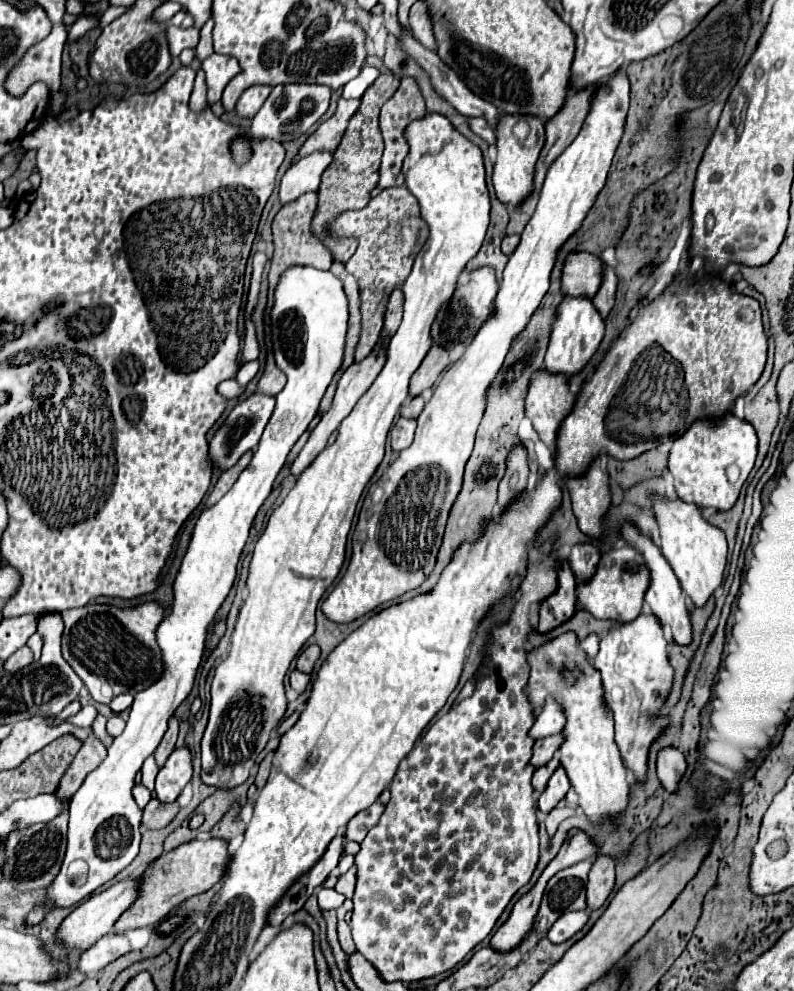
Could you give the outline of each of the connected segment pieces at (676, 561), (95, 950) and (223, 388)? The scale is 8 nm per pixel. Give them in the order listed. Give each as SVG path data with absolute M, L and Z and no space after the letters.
M653 495L653 511L661 533L661 551L667 563L673 567L681 589L687 593L695 607L705 607L709 597L721 587L727 565L727 541L725 533L709 525L701 511L685 501L669 501L667 497Z
M103 935L103 939L99 939L99 943L95 943L95 947L89 947L81 959L79 959L79 971L83 971L85 975L95 971L95 969L103 969L105 965L109 965L111 961L119 959L121 955L129 953L131 945L127 941L125 935Z
M235 379L223 381L223 383L219 385L219 393L221 393L223 397L227 397L227 399L235 399L235 397L243 395L243 391L245 391L245 387L241 387L239 383L235 383Z

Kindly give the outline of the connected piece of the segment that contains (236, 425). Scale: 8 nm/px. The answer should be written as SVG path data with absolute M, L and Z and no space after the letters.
M255 393L251 395L249 399L241 401L231 413L229 417L225 419L225 423L221 425L221 429L217 431L217 435L213 437L211 445L209 445L209 455L213 461L217 461L219 469L221 471L227 471L231 469L239 457L249 451L249 449L255 449L259 439L261 439L261 433L273 413L273 407L275 407L275 397L269 397L269 395L263 395L263 393Z

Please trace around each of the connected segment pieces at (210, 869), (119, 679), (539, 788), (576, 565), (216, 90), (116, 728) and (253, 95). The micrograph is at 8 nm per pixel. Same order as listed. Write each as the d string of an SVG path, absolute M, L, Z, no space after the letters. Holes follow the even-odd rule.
M195 839L191 843L163 853L153 861L147 871L142 874L141 893L137 901L119 917L115 923L115 931L131 931L139 927L155 927L155 923L163 921L179 903L187 901L193 895L209 891L225 873L229 863L229 845L225 839ZM147 891L147 893L145 893Z
M143 603L135 609L115 609L109 605L91 605L81 609L63 611L63 657L73 667L73 671L83 679L85 687L97 703L109 705L113 697L121 693L139 693L159 675L163 675L161 651L155 639L155 627L169 609Z
M555 755L549 763L545 763L543 767L537 767L537 769L535 769L535 775L533 775L533 787L535 787L537 793L543 793L543 791L545 791L547 781L549 781L549 777L553 775L553 771L555 771L557 767L559 767L559 757Z
M593 543L575 545L571 549L569 565L571 565L571 571L575 573L575 579L579 583L585 583L587 579L591 579L591 575L595 575L597 563L599 563L599 551Z
M213 53L202 62L201 68L205 71L207 85L207 99L211 103L221 99L225 85L239 73L239 63L235 57L227 57Z
M111 715L111 717L109 717L109 721L107 721L107 733L109 733L111 737L121 735L123 727L125 727L125 721L123 721L119 715Z
M255 85L255 87L249 87L237 101L237 115L243 117L243 115L255 115L261 105L265 103L265 99L269 97L271 93L271 87L267 85Z

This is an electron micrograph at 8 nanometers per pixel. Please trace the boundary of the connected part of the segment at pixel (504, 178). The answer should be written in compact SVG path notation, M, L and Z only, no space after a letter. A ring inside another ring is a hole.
M503 115L495 127L495 133L497 133L497 149L499 149L495 171L493 171L495 195L503 205L513 205L519 209L535 191L535 183L533 183L535 163L545 145L545 127L541 121L537 123L537 119L533 117ZM529 127L531 127L531 135L523 135L523 133L529 133Z

